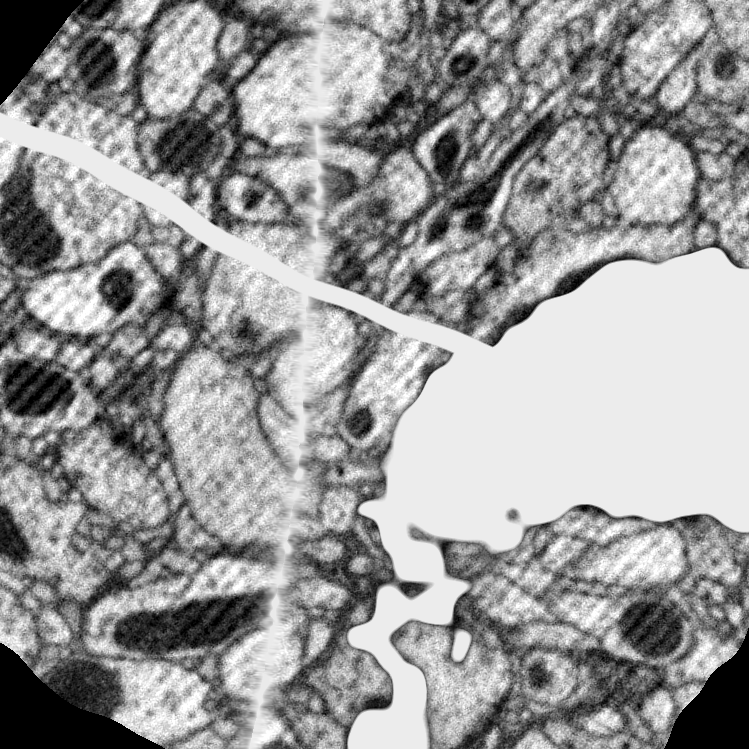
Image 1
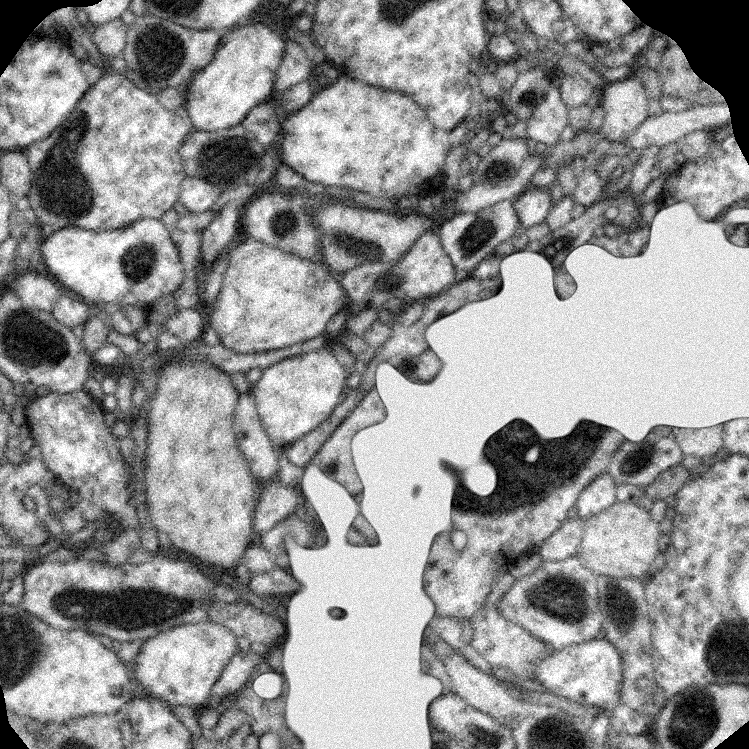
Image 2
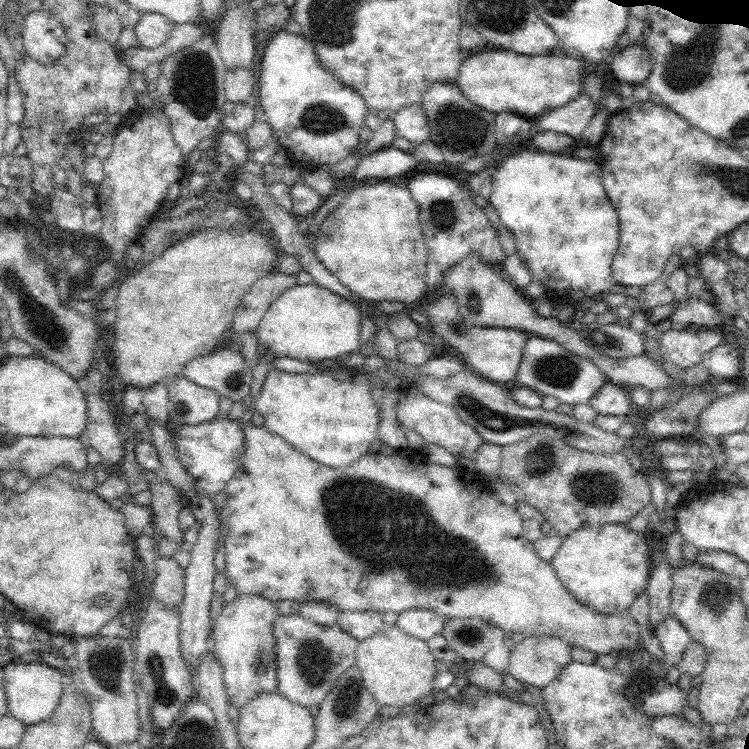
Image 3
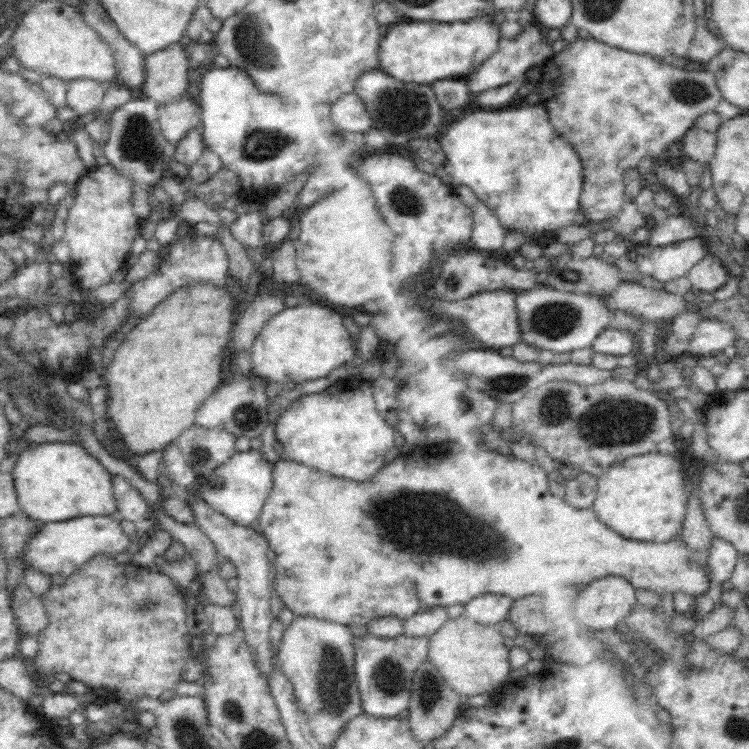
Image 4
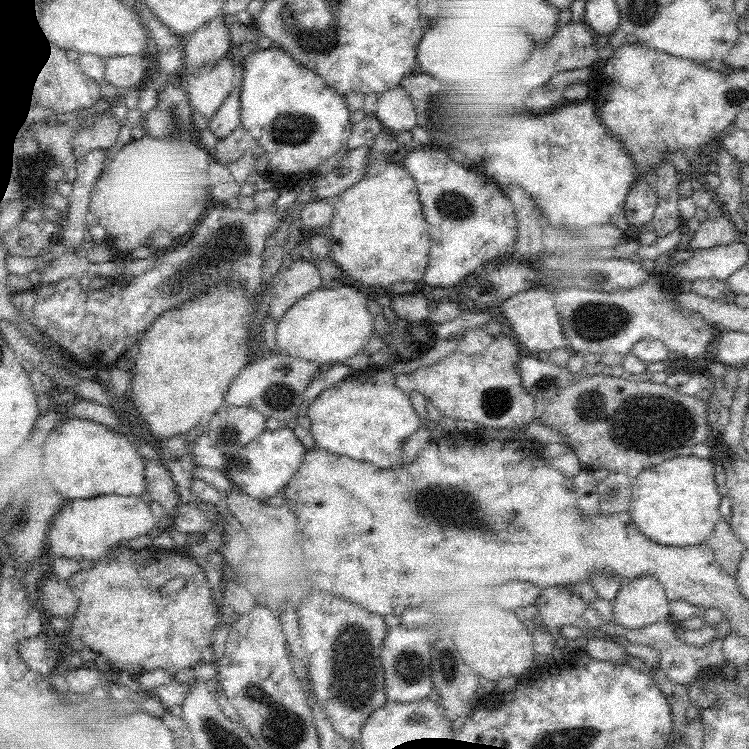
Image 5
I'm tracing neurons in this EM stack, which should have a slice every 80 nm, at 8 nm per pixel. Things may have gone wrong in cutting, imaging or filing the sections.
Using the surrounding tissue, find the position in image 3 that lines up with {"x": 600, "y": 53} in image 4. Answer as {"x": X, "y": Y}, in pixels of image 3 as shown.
{"x": 671, "y": 122}

